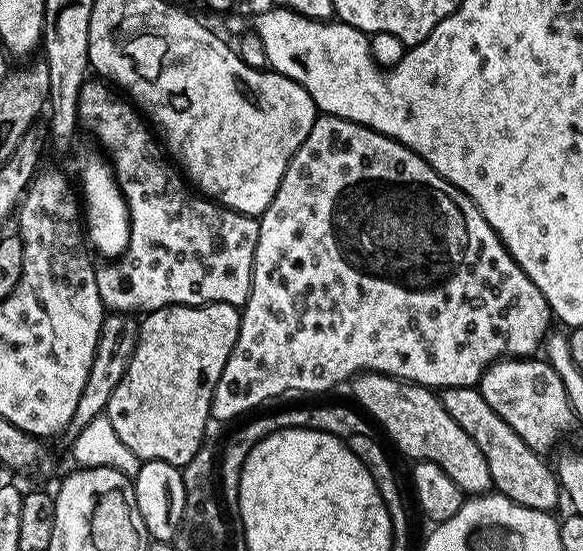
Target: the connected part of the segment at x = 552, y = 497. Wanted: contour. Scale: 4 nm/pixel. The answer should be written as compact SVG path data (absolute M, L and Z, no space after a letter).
M446 386L438 394L442 408L450 412L450 417L478 444L482 456L486 456L486 468L490 468L492 485L495 493L506 496L514 504L522 504L522 508L555 511L555 506L562 502L562 487L556 477L555 469L544 463L545 459L529 448L526 440L486 404L476 386Z

